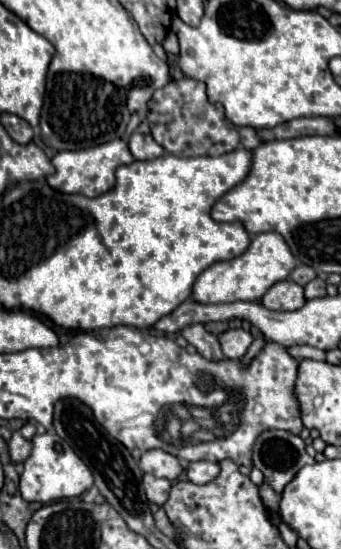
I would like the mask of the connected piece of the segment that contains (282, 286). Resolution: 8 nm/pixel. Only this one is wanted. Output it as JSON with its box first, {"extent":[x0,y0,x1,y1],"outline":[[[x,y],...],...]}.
{"extent":[262,280,308,312],"outline":[[[292,280],[276,282],[262,298],[262,306],[266,306],[268,310],[276,310],[276,312],[300,310],[306,302],[308,300],[304,296],[304,288]]]}

